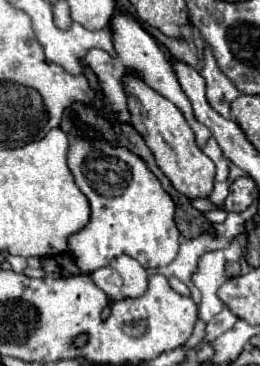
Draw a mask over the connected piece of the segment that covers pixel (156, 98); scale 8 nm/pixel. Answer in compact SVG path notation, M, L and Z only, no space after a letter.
M126 73L122 83L124 83L126 99L128 99L130 123L144 137L146 145L154 153L158 167L172 181L174 189L192 199L208 197L208 193L212 191L212 185L214 185L214 163L196 145L194 131L186 123L184 115L178 111L178 107L132 73Z

